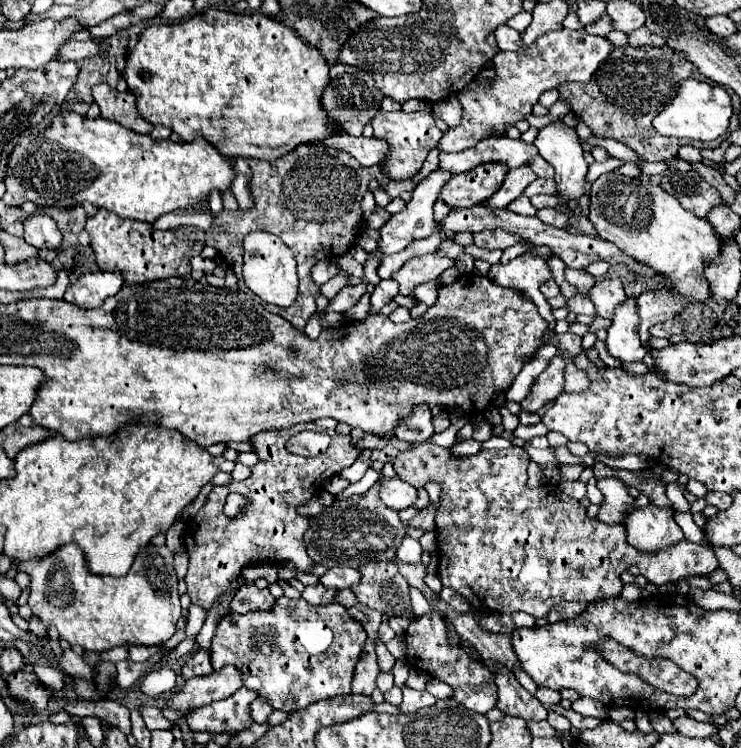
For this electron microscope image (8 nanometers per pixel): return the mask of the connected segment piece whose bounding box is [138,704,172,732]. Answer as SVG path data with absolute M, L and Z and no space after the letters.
M144 704L144 706L138 706L138 710L140 710L146 726L150 728L150 732L152 732L152 730L166 730L166 728L172 730L172 722L168 722L168 720L160 714L160 708Z

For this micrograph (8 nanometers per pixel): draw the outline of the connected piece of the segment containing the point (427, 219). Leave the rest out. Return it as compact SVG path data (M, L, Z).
M436 168L434 172L430 172L430 174L414 188L412 200L406 204L404 212L394 214L394 216L390 218L390 222L384 224L384 228L380 228L380 234L382 234L382 238L380 238L380 252L376 252L374 258L370 258L370 260L364 264L364 276L366 276L366 280L368 280L370 284L376 286L376 284L380 282L380 278L376 276L376 268L378 268L382 256L400 252L400 250L406 248L410 242L428 238L432 232L440 232L438 226L436 226L436 222L434 222L434 218L432 218L432 206L434 206L434 202L436 202L438 196L440 196L440 188L442 188L450 178L452 178L452 172L444 172L442 168Z

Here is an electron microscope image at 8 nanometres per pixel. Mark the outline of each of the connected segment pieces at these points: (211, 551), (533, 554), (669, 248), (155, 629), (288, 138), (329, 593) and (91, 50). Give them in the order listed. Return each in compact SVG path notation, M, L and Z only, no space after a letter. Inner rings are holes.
M284 430L258 432L254 438L250 438L250 444L258 456L258 464L252 468L252 474L242 482L230 482L228 486L214 488L208 494L204 508L188 522L184 544L190 554L186 584L192 604L210 610L218 596L234 586L240 570L252 566L254 562L290 562L300 572L308 572L314 566L314 562L306 554L306 546L302 540L308 528L308 518L300 516L296 508L308 502L316 494L316 486L320 486L326 478L336 476L344 468L354 464L362 450L352 444L350 436L340 436L332 432L332 442L326 454L318 458L298 458L284 448L288 438L290 434L286 434ZM230 492L240 492L250 500L242 516L236 520L228 520L222 512L226 496Z
M424 442L398 454L392 466L396 466L398 478L416 488L422 488L430 480L438 480L442 484L442 506L436 514L436 536L440 548L438 576L446 588L452 588L456 594L466 598L474 610L480 610L482 604L486 610L498 614L526 612L534 618L544 618L550 608L562 600L596 602L620 596L620 574L630 564L636 564L640 574L656 586L674 582L682 576L710 574L718 566L712 546L694 544L690 540L680 540L672 548L652 554L638 552L626 542L626 528L622 524L608 526L596 518L588 518L580 502L558 488L526 488L528 460L522 460L522 448L516 446L508 450L480 450L474 456L454 458L450 450Z
M610 172L610 174L600 176L592 184L588 194L590 194L590 214L588 214L588 218L594 224L598 236L612 242L612 244L616 244L622 252L626 252L628 256L640 260L644 266L652 268L656 274L666 278L666 284L668 284L666 288L644 292L636 300L638 316L640 316L638 334L640 334L640 340L642 340L644 348L652 350L650 344L648 344L650 326L660 324L660 322L670 320L670 318L676 318L676 314L682 312L688 302L704 302L710 296L708 282L706 282L706 278L702 274L702 268L704 268L702 258L712 258L714 260L720 254L720 248L722 248L720 236L714 232L714 228L710 226L708 220L696 218L692 212L684 210L678 204L678 200L672 198L666 190L662 190L658 184L652 184L648 180L642 180L642 178L628 178L628 176Z
M72 542L42 560L28 560L18 564L18 570L24 570L32 576L30 582L32 592L28 598L28 606L46 626L54 624L60 636L70 644L80 644L84 650L90 652L106 652L110 648L130 646L130 644L158 646L174 636L182 608L178 596L178 578L172 562L174 562L174 554L166 546L146 546L140 550L136 562L132 564L130 572L124 578L94 576L86 570L84 556L80 548Z
M210 8L204 10L196 16L192 16L190 20L184 20L180 24L154 24L148 26L136 46L128 52L126 56L126 68L122 72L128 90L136 96L136 104L138 104L138 112L144 120L152 122L152 124L162 124L166 128L170 128L172 132L176 132L184 142L192 142L194 138L206 138L210 140L210 144L220 150L222 156L226 158L260 158L260 160L278 160L280 156L292 152L292 148L296 148L298 144L312 144L316 140L326 138L332 130L328 130L328 118L324 116L324 110L320 106L320 94L322 88L328 84L328 64L324 60L324 56L312 48L306 40L300 40L300 34L296 34L294 28L284 26L278 20L272 20L268 16L264 16L262 12L252 12L252 14L232 14L226 10L218 10L218 8Z
M306 586L302 592L302 598L312 604L328 604L334 600L334 590L324 586Z
M88 40L88 42L68 42L68 44L64 44L64 48L60 48L56 58L58 60L72 60L72 62L80 64L82 58L96 56L96 54L98 54L98 42Z

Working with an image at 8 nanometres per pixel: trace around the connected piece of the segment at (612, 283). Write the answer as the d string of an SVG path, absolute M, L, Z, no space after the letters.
M618 278L596 282L594 288L590 290L590 300L592 300L594 308L596 308L596 316L612 320L614 310L626 300L622 282Z

